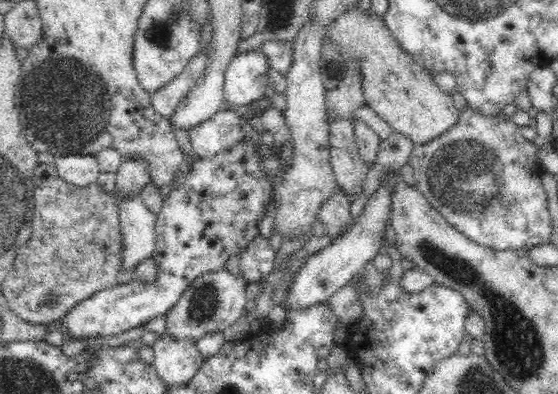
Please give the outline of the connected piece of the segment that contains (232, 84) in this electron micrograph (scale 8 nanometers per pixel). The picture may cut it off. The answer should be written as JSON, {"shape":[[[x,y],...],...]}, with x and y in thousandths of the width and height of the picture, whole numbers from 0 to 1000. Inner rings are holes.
{"shape":[[[466,119],[423,135],[403,188],[403,256],[425,272],[473,249],[482,221],[480,180],[480,152]]]}

